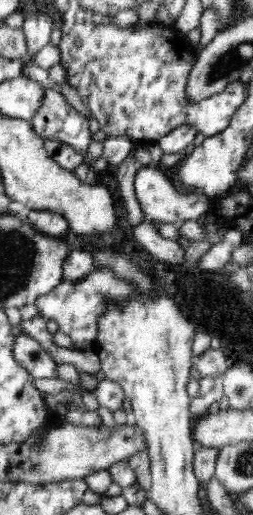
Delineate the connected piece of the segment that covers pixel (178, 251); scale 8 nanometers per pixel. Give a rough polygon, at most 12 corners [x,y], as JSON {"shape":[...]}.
{"shape":[[145,220],[133,228],[137,242],[159,262],[185,265],[177,241],[157,230]]}

